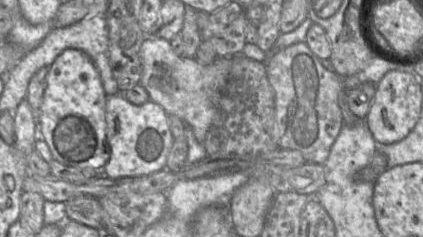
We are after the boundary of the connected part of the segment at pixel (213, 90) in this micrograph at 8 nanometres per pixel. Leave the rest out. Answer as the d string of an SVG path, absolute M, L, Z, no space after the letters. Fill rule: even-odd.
M146 36L140 48L142 74L140 85L147 91L149 99L160 105L165 112L179 117L191 127L201 144L216 113L216 98L226 84L232 57L220 56L209 65L200 64L194 57L179 57L168 40Z

